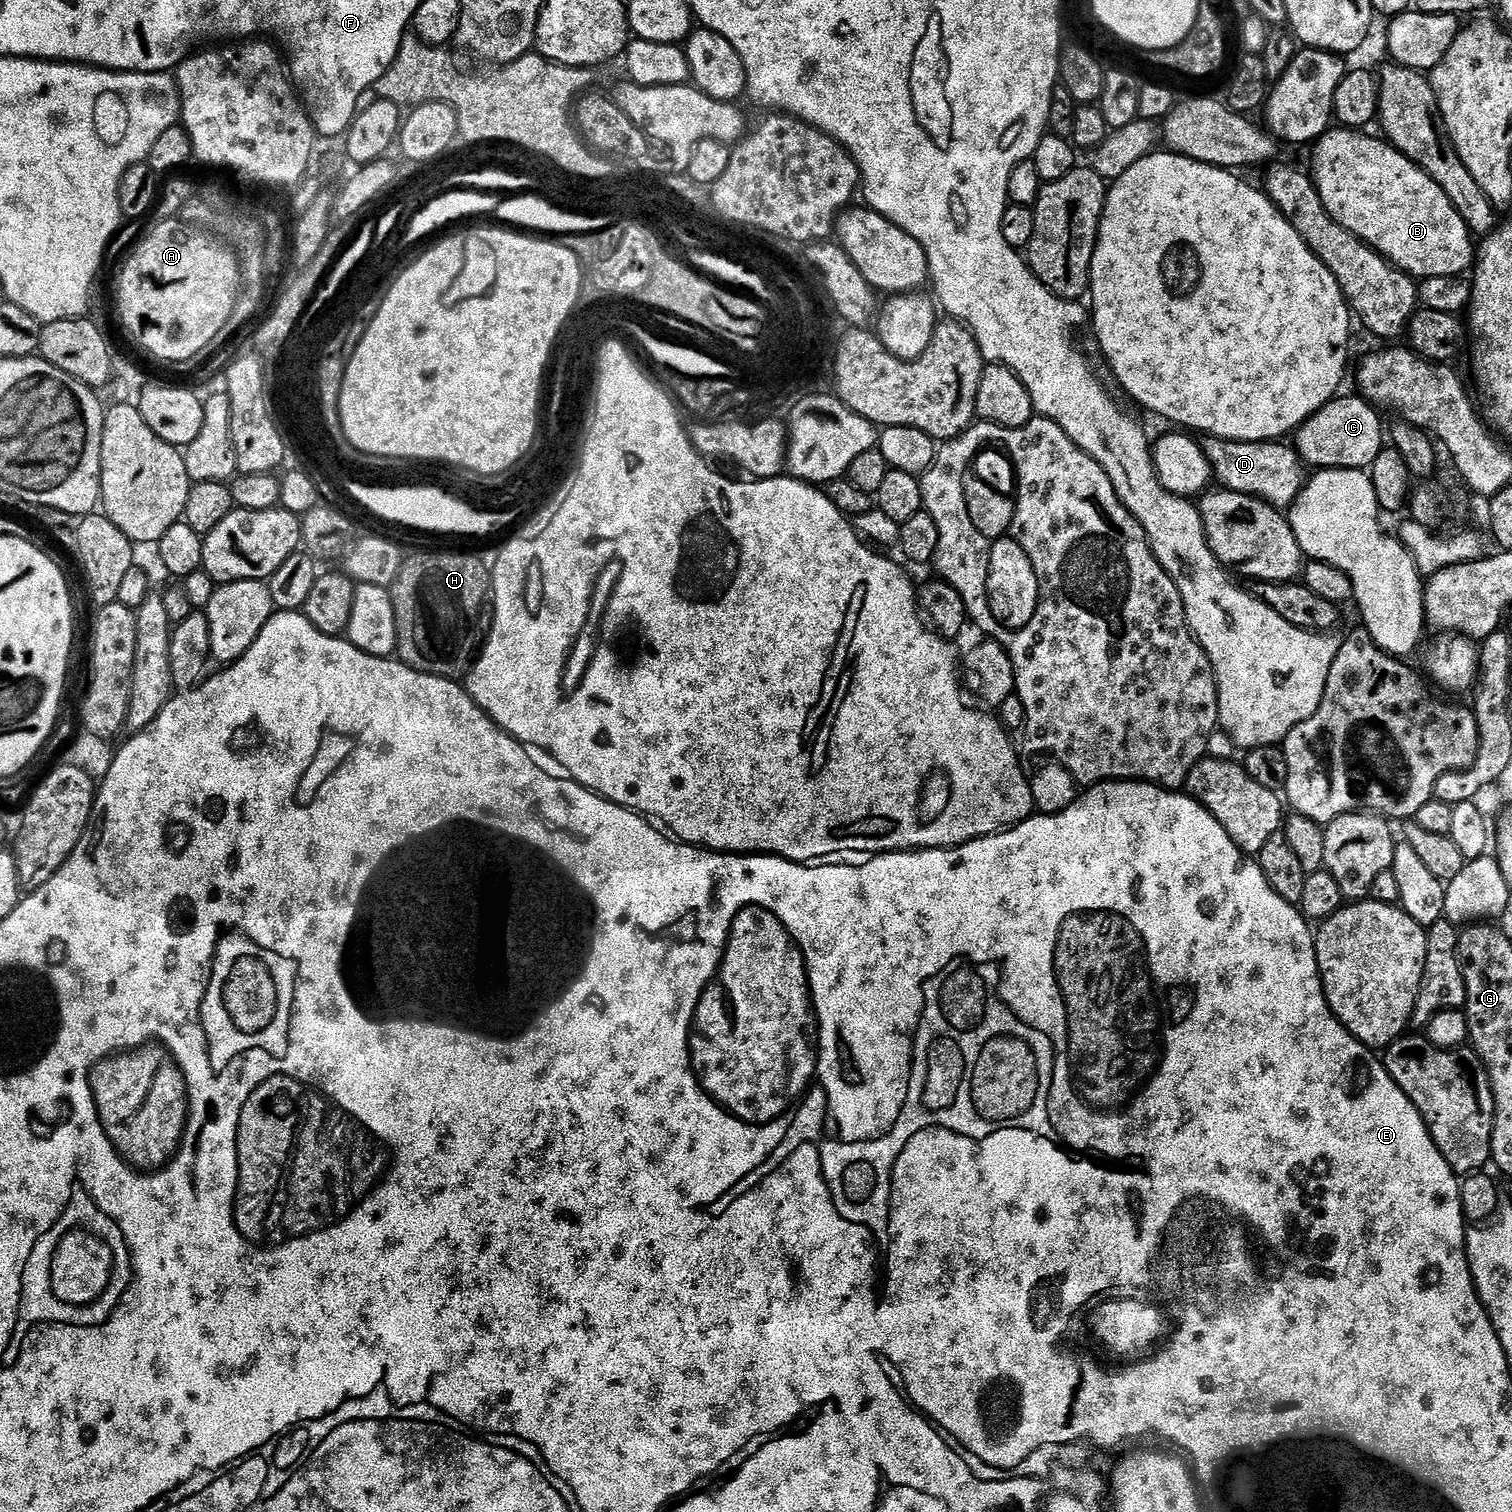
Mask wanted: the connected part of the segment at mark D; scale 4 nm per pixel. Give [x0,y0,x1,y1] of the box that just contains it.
[1202,436,1306,510]

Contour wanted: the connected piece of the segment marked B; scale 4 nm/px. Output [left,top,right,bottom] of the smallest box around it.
[1310,130,1474,278]

